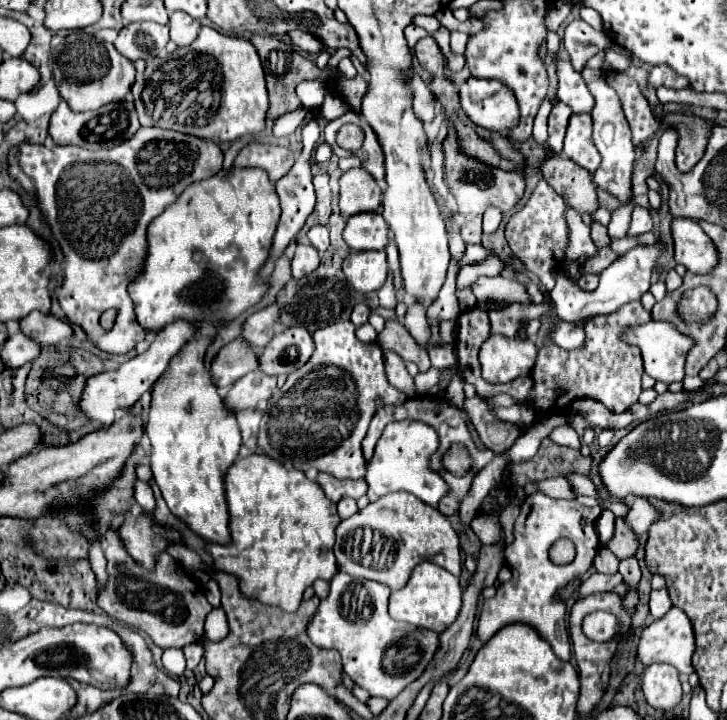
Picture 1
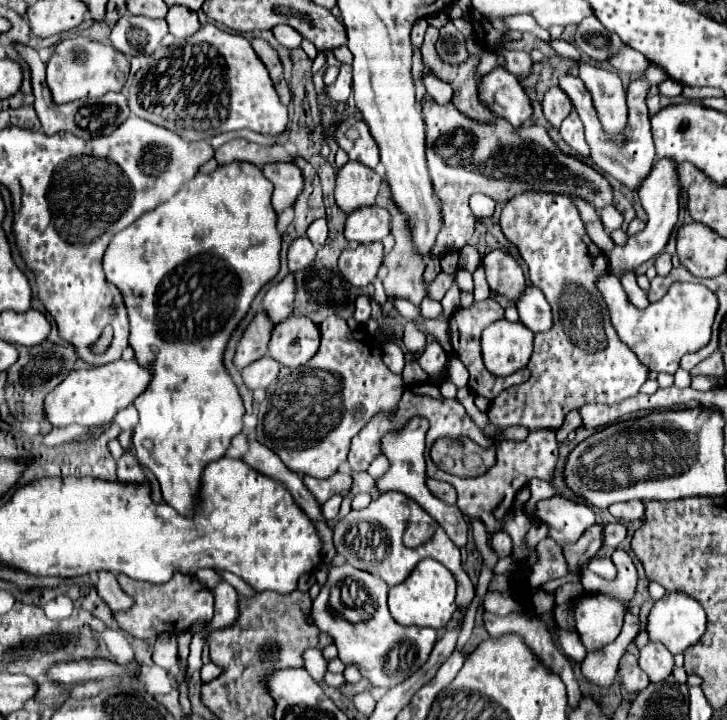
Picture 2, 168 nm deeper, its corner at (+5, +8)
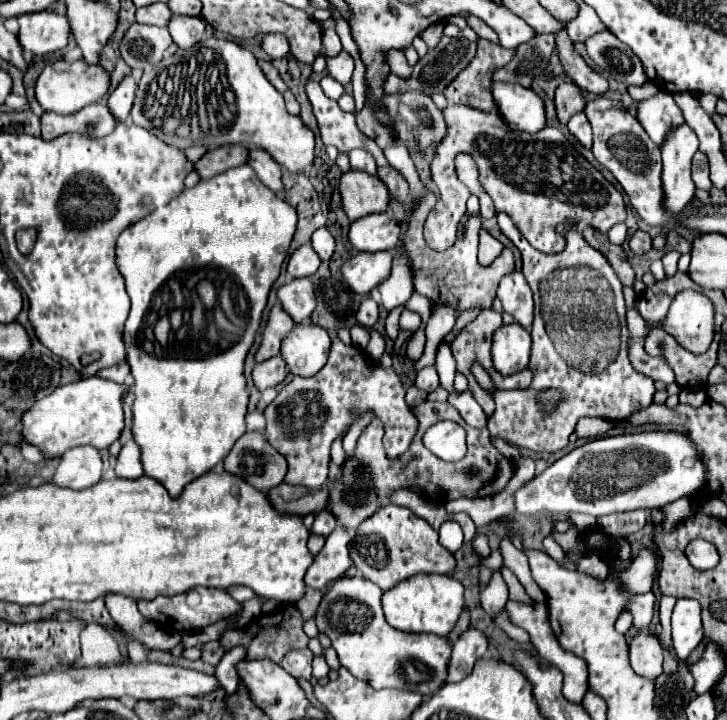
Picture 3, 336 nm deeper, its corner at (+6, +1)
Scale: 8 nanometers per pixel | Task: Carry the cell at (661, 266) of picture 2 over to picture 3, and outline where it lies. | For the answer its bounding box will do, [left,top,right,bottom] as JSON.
[662,251,680,277]

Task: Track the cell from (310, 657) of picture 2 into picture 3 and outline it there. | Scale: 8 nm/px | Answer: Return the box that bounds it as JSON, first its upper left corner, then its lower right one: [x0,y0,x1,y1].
[280,649,314,679]

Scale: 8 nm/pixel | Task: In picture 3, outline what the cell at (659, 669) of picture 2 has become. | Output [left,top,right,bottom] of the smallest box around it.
[630,631,664,681]

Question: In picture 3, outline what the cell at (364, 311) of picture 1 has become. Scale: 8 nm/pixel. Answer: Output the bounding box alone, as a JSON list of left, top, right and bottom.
[356,297,378,329]

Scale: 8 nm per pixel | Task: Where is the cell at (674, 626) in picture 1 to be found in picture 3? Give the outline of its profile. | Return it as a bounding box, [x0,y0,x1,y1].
[672,599,702,659]

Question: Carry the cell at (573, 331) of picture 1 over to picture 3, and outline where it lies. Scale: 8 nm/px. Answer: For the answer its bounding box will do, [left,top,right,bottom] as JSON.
[498,271,534,329]

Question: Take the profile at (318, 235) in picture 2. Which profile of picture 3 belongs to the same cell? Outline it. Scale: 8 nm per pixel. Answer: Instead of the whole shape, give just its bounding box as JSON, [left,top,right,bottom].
[312,227,334,259]

